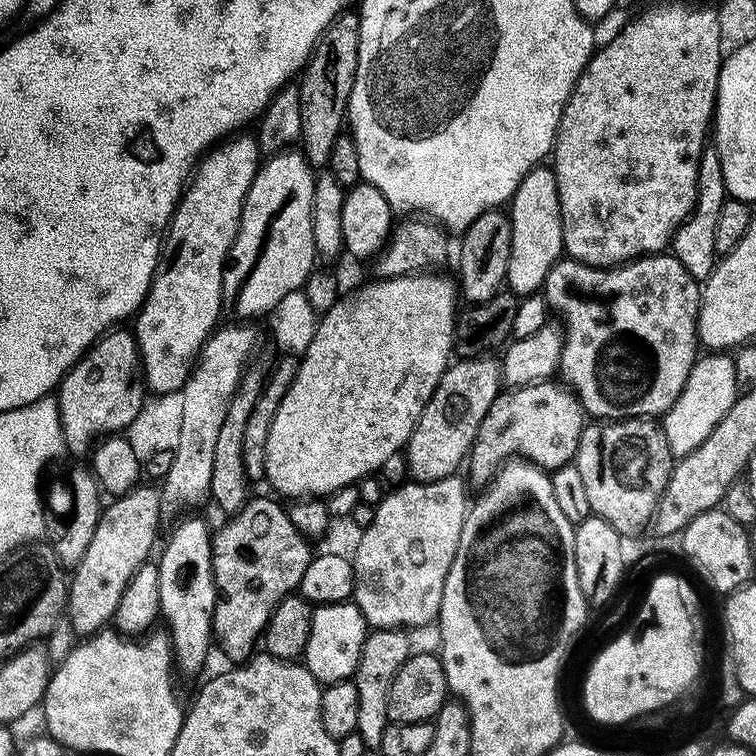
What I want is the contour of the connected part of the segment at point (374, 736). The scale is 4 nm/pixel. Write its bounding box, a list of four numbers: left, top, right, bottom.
[354,630,410,746]

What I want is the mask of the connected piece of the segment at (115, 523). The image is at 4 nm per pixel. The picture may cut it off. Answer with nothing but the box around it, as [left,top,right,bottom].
[66,498,162,637]

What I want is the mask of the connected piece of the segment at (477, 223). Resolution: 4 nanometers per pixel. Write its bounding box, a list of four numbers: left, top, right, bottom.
[458,208,512,305]

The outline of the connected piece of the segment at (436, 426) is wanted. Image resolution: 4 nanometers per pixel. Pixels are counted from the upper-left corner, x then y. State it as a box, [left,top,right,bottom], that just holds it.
[406,358,502,484]

